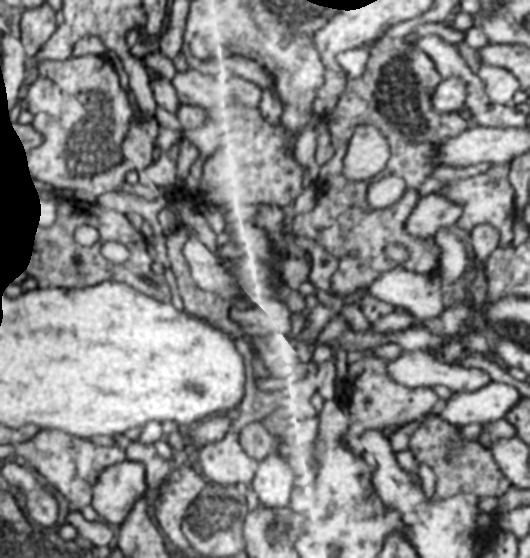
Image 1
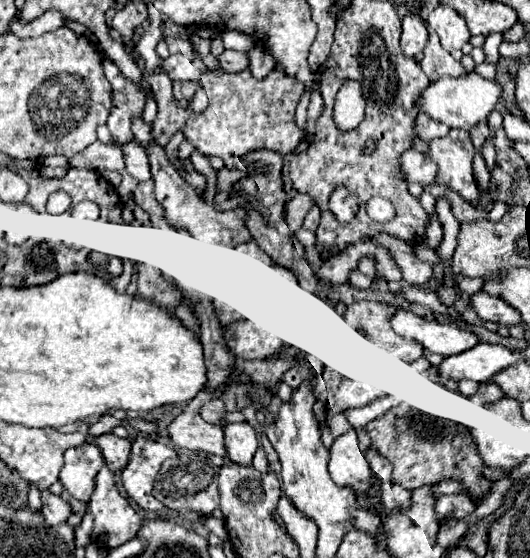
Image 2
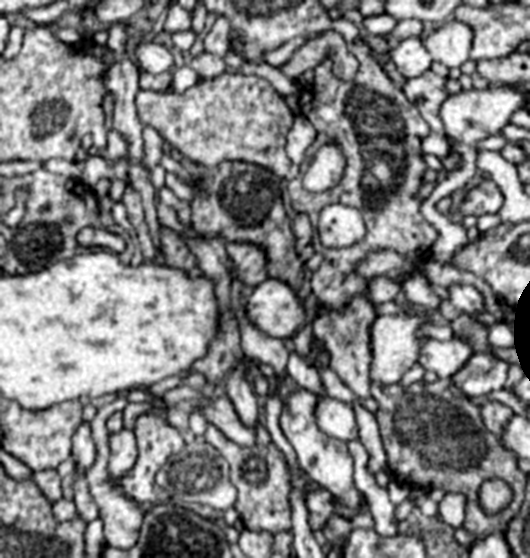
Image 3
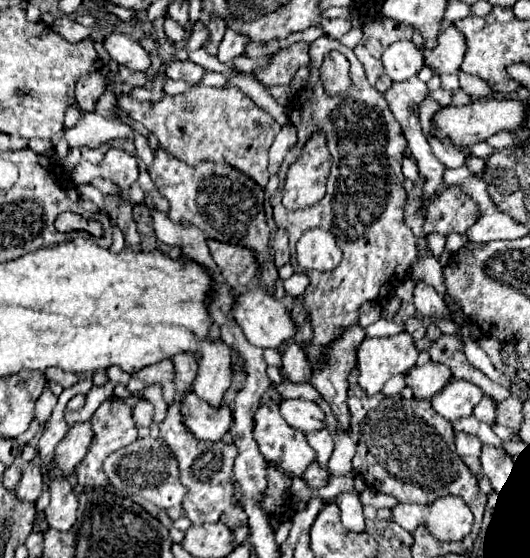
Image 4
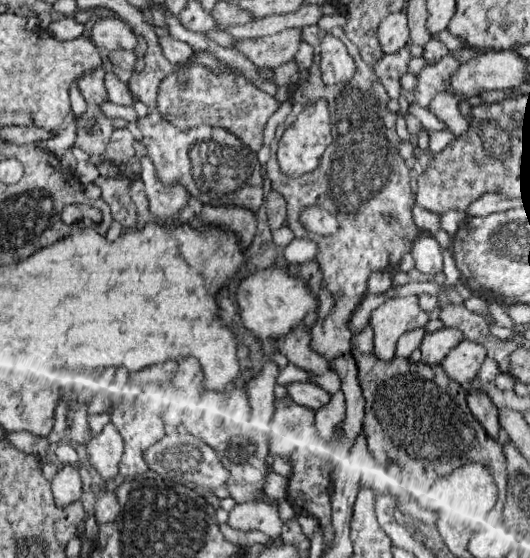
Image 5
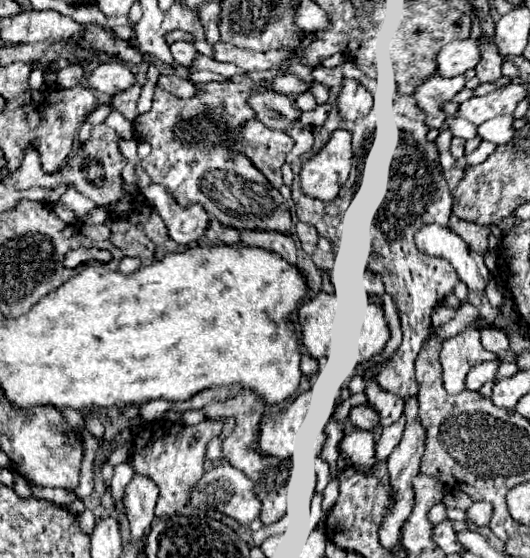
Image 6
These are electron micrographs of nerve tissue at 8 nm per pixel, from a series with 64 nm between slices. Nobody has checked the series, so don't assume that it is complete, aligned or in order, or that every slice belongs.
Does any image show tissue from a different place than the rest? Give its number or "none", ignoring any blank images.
none

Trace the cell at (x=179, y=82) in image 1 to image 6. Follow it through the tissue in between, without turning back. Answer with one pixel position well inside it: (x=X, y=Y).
(x=111, y=78)

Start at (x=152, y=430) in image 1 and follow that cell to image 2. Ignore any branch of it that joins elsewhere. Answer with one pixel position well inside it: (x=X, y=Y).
(x=103, y=428)

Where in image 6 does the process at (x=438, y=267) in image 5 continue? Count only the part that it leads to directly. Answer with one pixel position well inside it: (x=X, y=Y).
(x=436, y=241)

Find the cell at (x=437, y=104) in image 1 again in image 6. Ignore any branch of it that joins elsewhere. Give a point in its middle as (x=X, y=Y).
(x=460, y=56)

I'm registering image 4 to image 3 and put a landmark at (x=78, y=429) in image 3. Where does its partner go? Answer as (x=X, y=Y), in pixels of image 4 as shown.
(x=42, y=404)

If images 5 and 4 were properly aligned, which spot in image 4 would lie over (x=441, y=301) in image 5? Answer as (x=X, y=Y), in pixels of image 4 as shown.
(x=435, y=339)

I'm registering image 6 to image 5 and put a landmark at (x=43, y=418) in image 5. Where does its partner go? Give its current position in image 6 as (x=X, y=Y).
(x=76, y=470)

